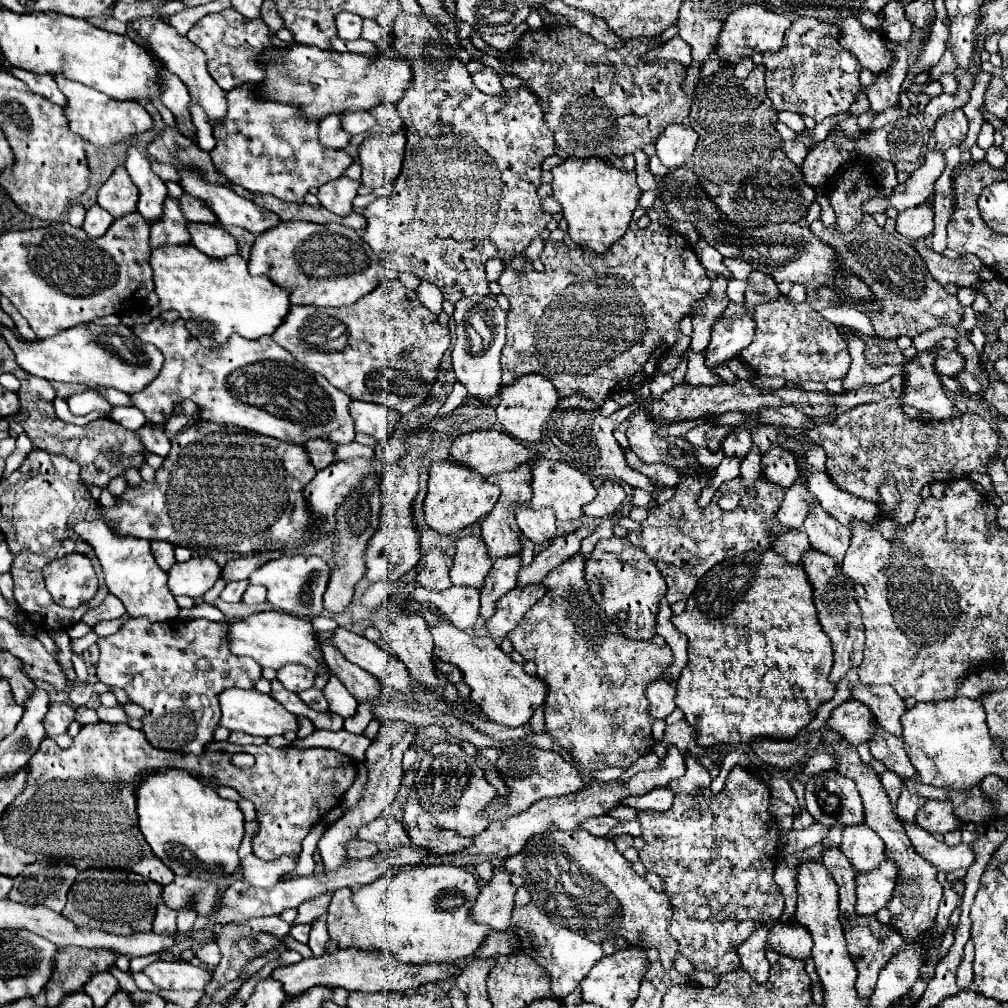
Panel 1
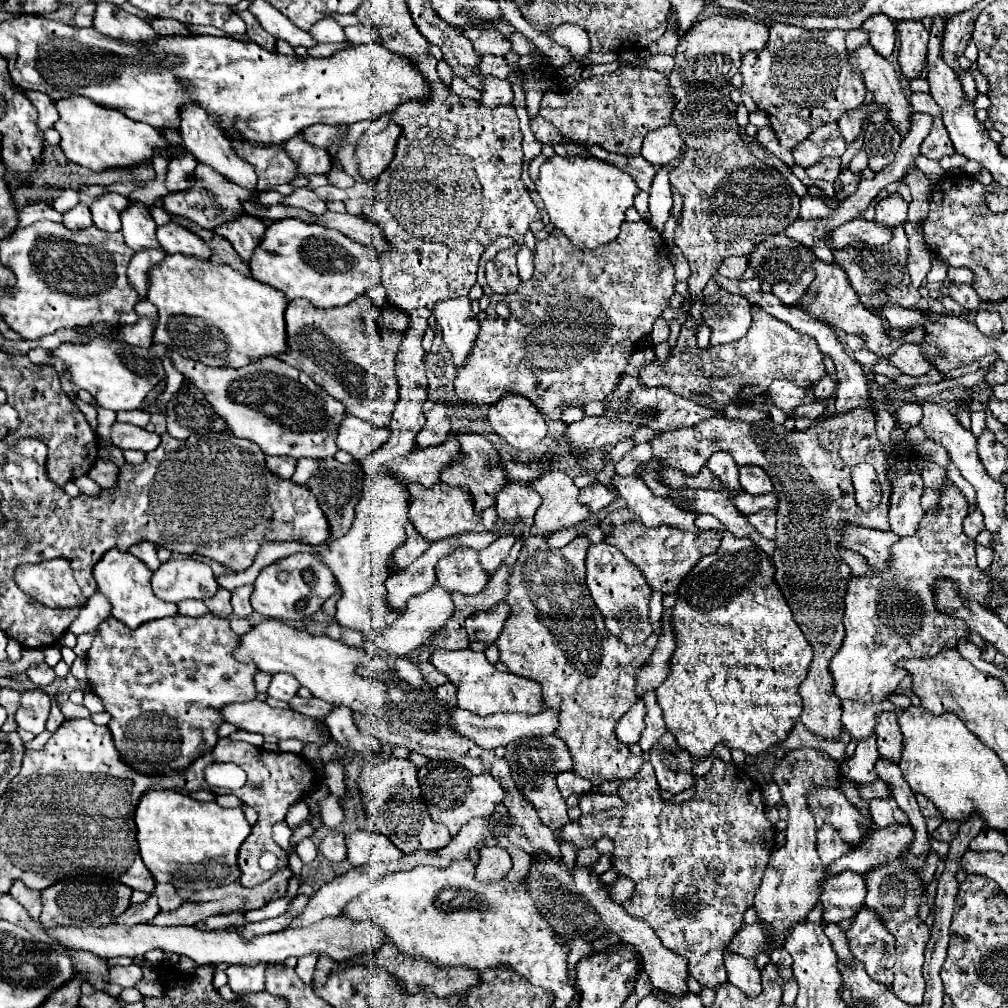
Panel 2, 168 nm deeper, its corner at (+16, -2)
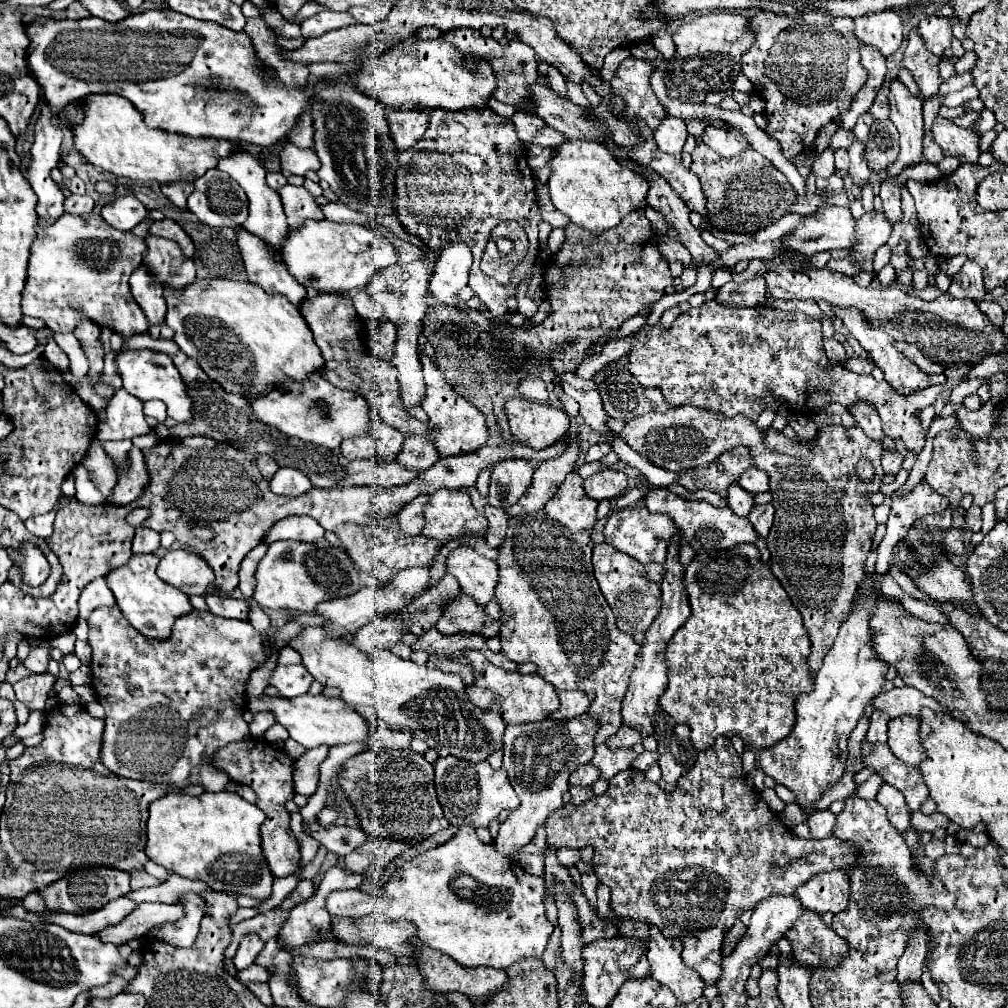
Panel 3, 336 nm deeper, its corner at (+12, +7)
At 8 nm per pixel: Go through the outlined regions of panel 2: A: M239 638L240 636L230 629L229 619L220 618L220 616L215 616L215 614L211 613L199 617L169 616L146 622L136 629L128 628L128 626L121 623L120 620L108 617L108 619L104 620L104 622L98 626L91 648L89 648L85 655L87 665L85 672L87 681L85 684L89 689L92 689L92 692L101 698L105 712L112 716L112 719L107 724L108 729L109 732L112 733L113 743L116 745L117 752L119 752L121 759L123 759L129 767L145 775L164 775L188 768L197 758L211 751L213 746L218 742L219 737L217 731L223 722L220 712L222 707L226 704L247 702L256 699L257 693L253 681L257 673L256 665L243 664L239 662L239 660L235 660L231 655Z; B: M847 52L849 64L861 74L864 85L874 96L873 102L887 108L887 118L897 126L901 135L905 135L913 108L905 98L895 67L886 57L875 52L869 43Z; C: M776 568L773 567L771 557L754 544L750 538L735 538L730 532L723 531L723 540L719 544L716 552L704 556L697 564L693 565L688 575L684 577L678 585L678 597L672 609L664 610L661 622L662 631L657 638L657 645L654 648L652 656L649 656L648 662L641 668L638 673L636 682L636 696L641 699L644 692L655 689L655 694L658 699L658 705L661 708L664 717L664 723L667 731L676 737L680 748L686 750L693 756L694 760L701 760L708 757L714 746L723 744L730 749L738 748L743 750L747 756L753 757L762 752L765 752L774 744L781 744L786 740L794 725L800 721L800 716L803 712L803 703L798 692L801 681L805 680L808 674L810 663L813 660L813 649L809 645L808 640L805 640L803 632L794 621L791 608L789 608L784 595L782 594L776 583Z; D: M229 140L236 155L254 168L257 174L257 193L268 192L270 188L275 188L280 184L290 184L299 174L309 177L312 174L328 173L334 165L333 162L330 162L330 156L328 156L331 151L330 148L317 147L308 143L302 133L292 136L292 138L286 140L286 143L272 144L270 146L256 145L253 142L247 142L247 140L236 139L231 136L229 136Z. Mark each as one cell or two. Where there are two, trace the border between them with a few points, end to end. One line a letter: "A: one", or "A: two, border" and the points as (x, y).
A: one
B: one
C: two, border (671, 609), (669, 622), (675, 648), (669, 658), (668, 673), (663, 682), (654, 688)
D: two, border (283, 143), (284, 150), (296, 163), (299, 173)

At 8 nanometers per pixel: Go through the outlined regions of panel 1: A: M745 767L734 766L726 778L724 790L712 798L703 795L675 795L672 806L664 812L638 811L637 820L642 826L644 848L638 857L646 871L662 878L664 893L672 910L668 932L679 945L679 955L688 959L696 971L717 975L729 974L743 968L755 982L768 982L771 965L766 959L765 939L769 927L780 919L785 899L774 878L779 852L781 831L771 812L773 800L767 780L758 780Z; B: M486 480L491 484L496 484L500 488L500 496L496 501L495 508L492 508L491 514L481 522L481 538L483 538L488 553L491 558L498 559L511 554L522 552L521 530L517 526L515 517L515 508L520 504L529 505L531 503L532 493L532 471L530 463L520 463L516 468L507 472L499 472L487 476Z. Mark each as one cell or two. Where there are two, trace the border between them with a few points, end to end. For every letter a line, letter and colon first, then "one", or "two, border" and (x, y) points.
A: two, border (769, 926), (766, 924), (758, 925), (736, 948), (741, 967)
B: one

